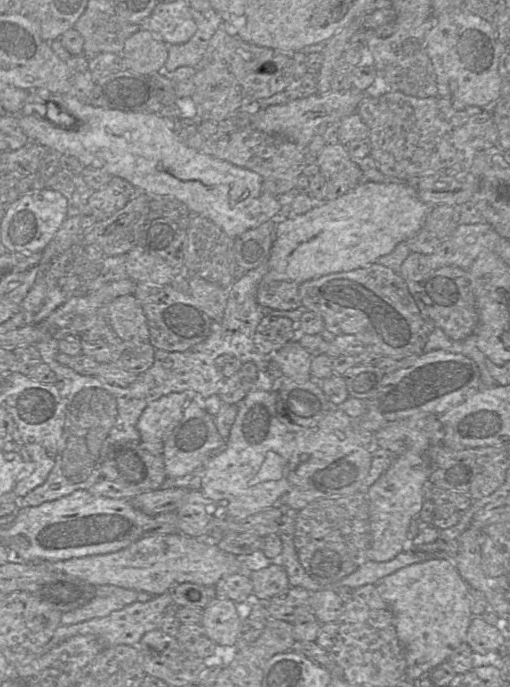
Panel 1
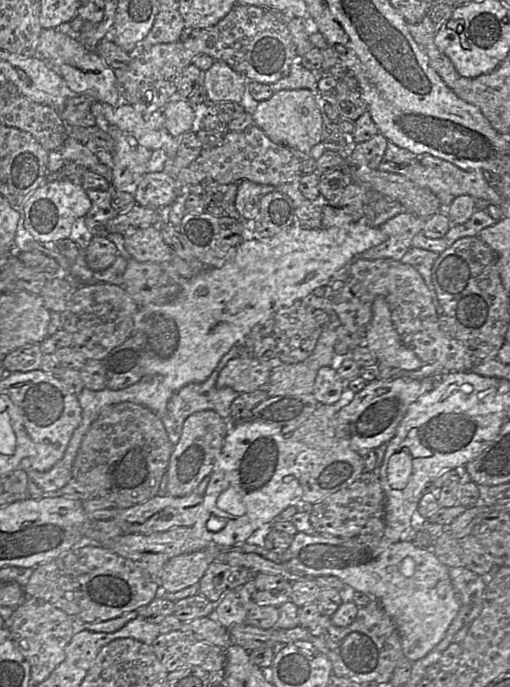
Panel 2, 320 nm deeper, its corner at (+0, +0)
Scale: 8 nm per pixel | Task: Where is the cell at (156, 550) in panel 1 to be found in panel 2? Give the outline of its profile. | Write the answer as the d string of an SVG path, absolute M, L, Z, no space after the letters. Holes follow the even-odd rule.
M316 533L298 534L292 546L284 553L284 561L290 568L340 580L355 591L377 600L394 621L403 655L412 662L423 658L436 647L460 609L460 600L451 582L451 571L441 564L435 554L427 552L411 540L393 543L383 537L334 539Z

